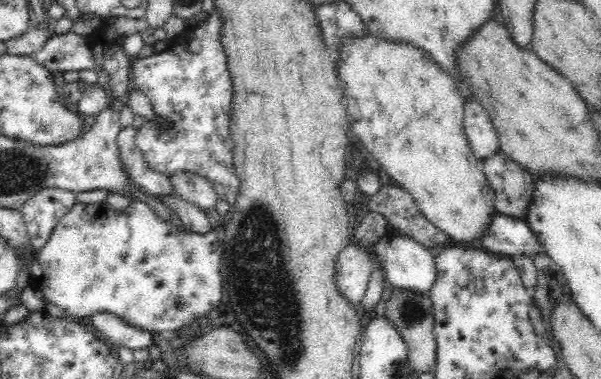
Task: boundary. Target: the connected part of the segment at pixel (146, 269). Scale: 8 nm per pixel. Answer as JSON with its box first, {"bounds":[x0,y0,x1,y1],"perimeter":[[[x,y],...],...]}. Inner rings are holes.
{"bounds":[28,201,223,335],"perimeter":[[[105,201],[89,205],[76,202],[55,225],[45,246],[28,260],[29,284],[70,318],[110,312],[135,328],[166,335],[221,306],[223,248],[219,240],[215,230],[199,234],[161,221],[142,201],[131,203],[123,211],[111,209]]]}

